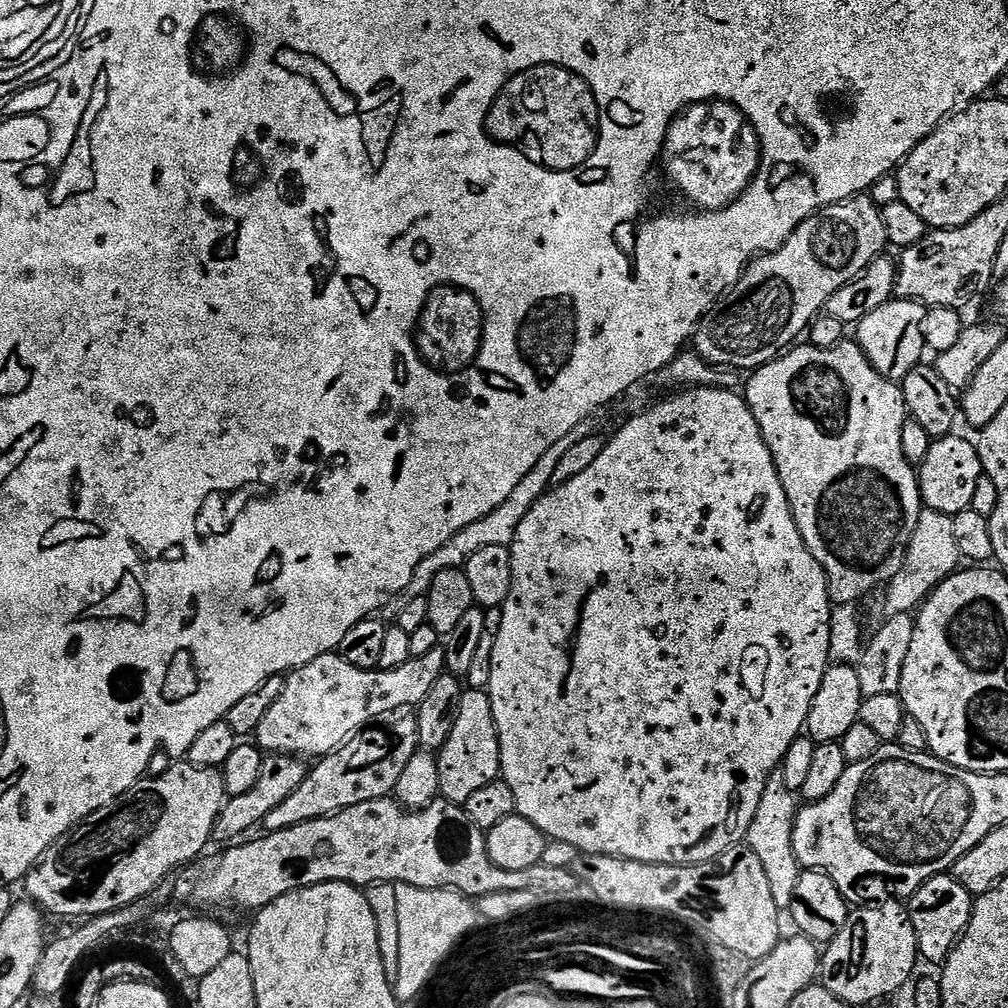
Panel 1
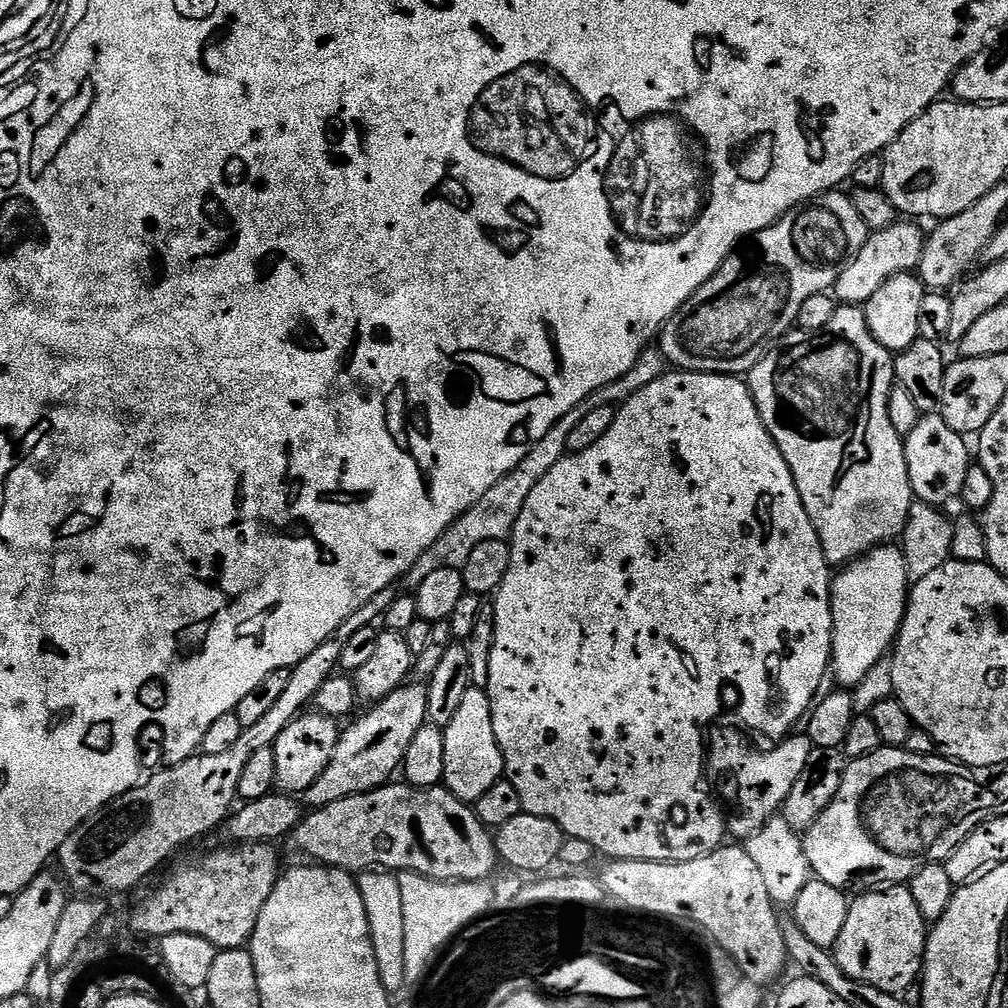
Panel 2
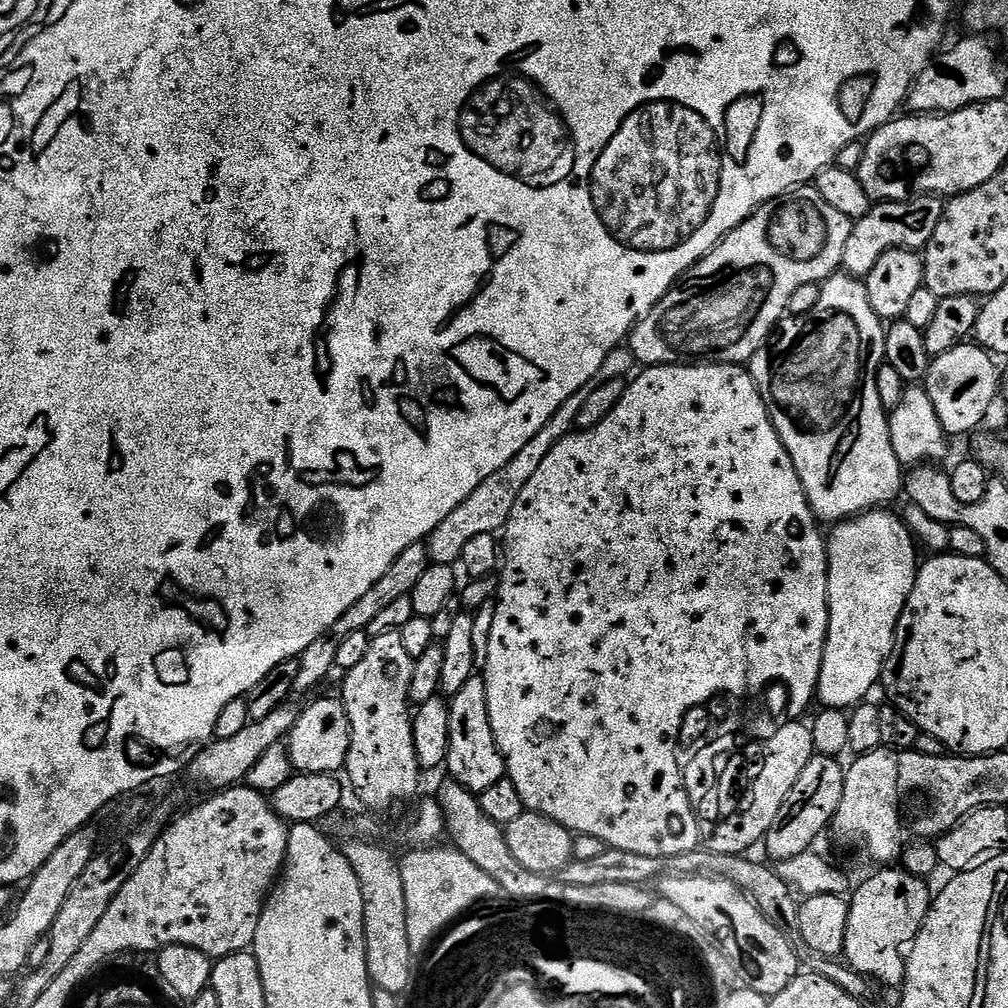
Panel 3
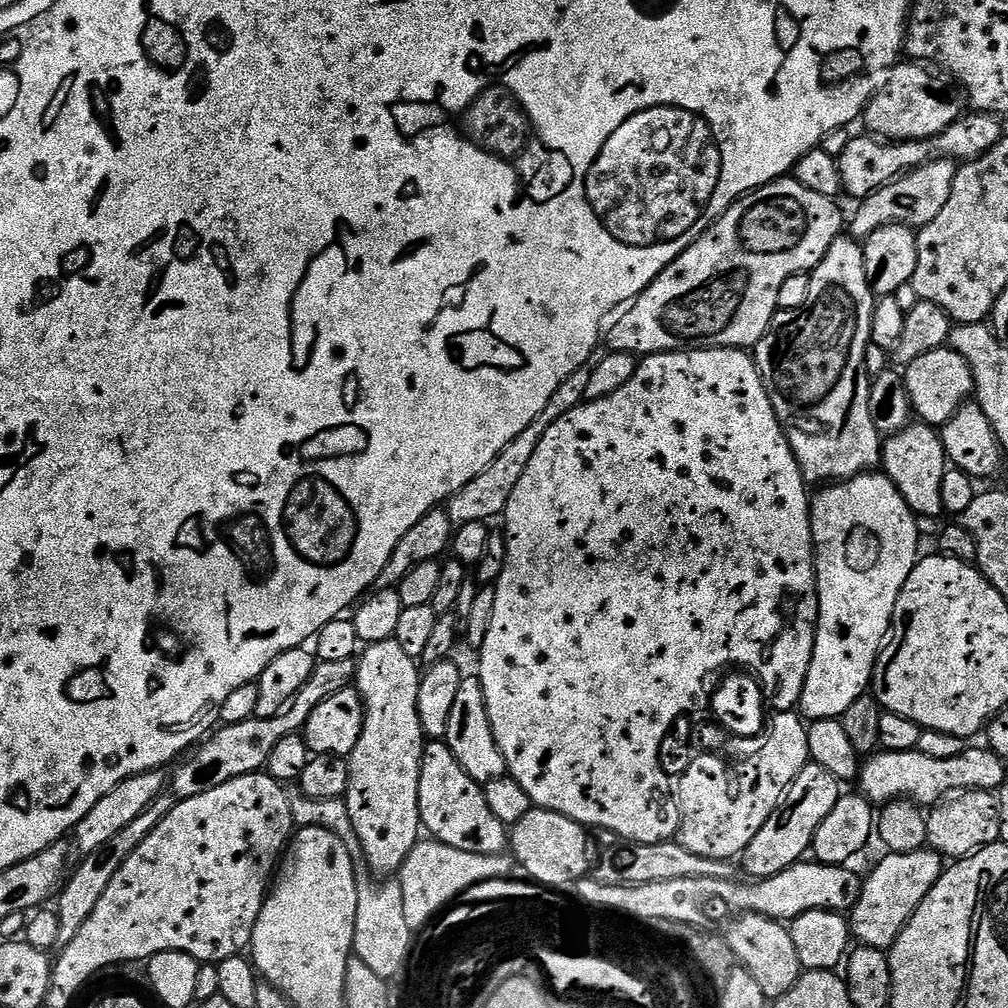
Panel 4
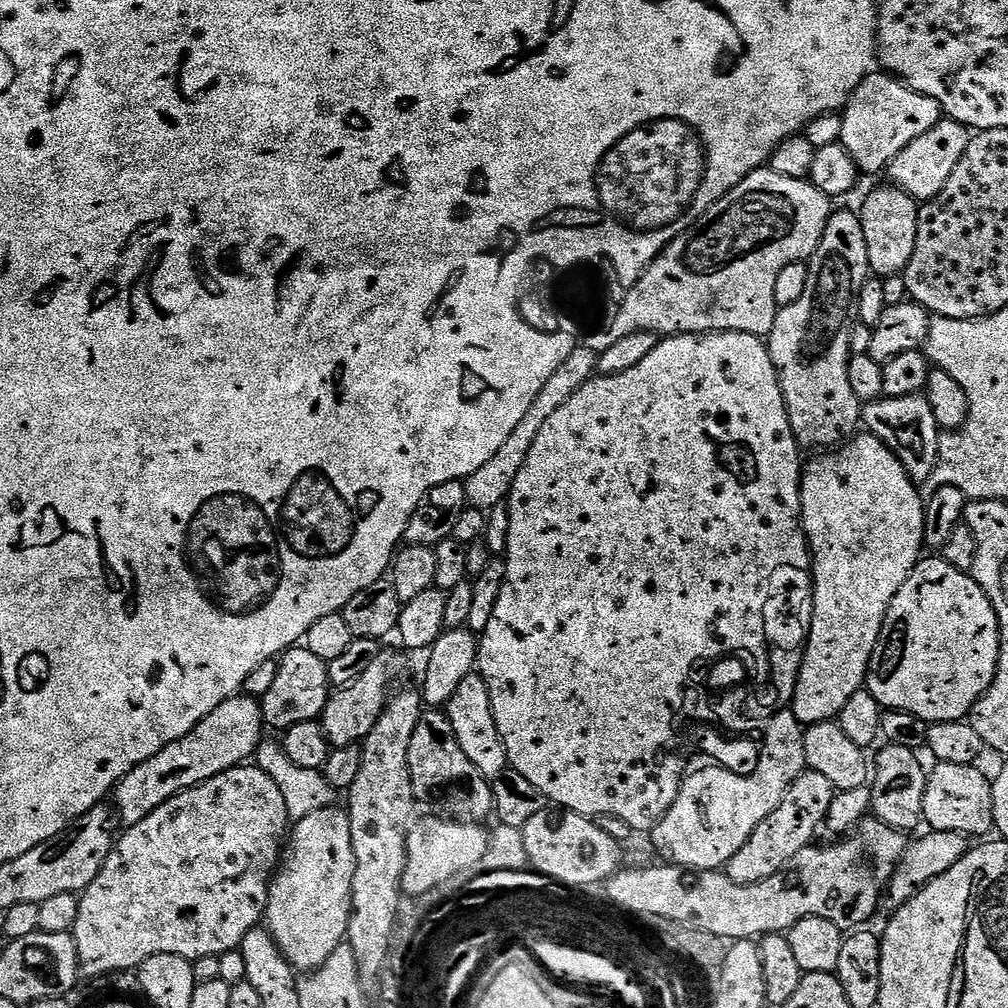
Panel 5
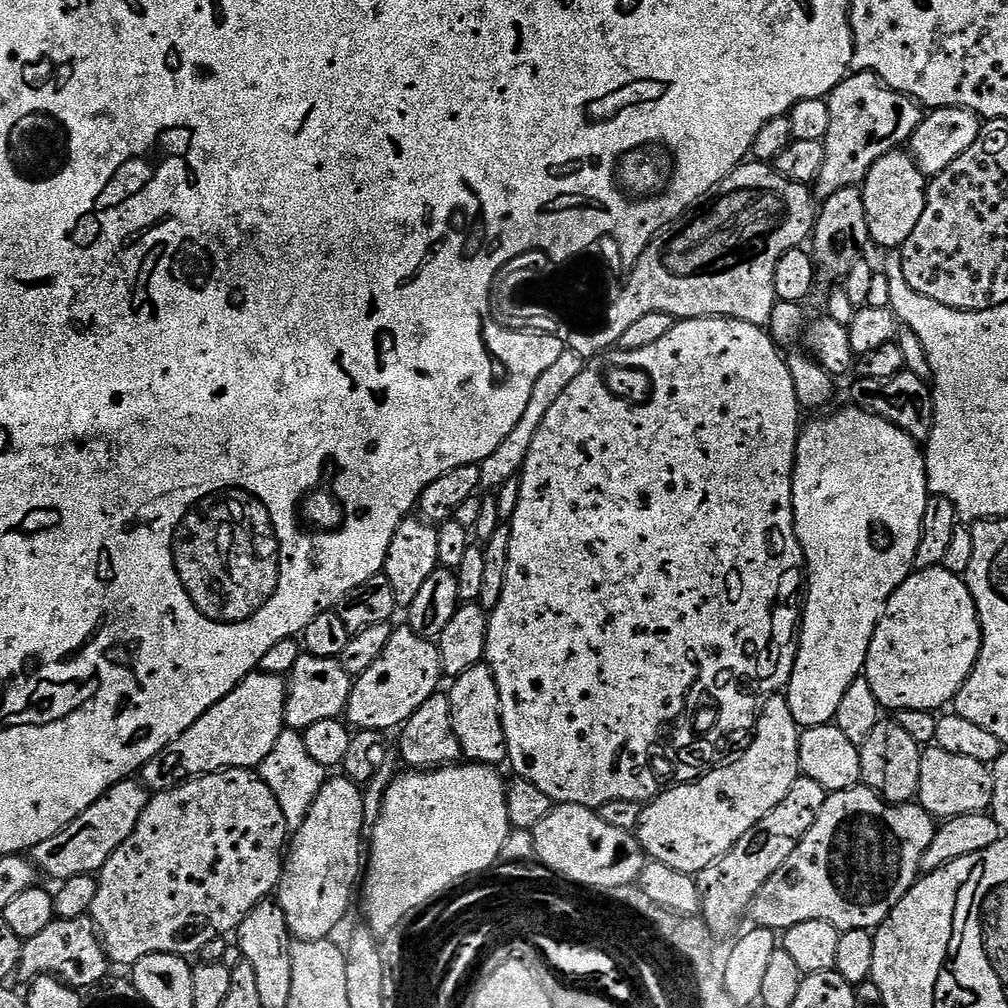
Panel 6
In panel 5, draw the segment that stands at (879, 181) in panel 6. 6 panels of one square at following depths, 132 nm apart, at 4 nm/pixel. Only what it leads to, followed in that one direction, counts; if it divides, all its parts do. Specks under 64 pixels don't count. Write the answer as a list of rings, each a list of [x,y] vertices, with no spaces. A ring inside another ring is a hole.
[[[895,186],[876,188],[864,200],[864,205],[858,208],[862,222],[862,234],[866,234],[868,247],[868,266],[877,277],[887,278],[903,273],[904,267],[914,254],[914,242],[918,234],[918,214],[920,209],[913,200]]]

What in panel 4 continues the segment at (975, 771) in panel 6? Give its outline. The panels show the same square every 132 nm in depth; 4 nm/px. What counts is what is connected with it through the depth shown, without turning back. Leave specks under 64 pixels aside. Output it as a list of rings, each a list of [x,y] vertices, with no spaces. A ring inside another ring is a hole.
[[[969,790],[935,805],[926,816],[927,847],[949,861],[965,860],[1000,840],[1000,802],[991,791]]]

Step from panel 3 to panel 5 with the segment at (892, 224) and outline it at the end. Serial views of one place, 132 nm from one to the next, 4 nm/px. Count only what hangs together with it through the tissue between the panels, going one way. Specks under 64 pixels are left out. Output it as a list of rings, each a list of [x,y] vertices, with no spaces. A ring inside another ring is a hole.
[[[942,118],[936,123],[934,130],[926,130],[926,134],[914,138],[914,142],[910,142],[910,146],[906,146],[906,150],[902,150],[902,154],[898,154],[898,158],[892,160],[886,169],[886,176],[892,179],[889,181],[895,187],[902,189],[917,202],[935,200],[938,194],[942,194],[942,186],[946,186],[950,174],[954,174],[954,166],[958,166],[958,162],[962,162],[962,154],[966,154],[966,146],[972,141],[972,138],[973,133],[966,125],[959,124],[957,120]]]

